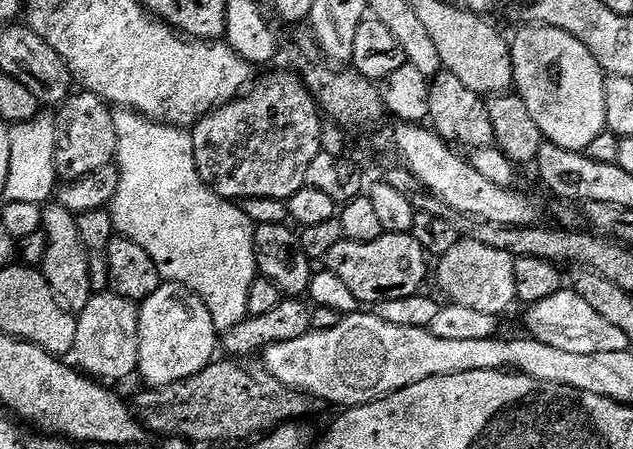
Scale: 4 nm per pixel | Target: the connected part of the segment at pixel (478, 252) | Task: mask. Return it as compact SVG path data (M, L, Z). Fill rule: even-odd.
M462 238L437 261L438 284L446 291L449 303L501 317L502 312L515 307L518 298L514 261L515 257L504 250L492 250L492 246L484 246L476 238Z

